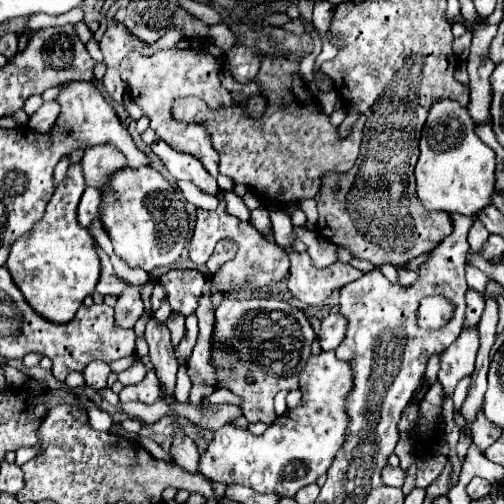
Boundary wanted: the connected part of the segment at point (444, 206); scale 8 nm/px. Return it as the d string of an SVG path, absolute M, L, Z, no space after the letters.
M440 99L430 107L428 119L422 129L420 139L420 157L416 163L416 187L418 199L430 211L456 211L468 217L474 217L476 211L490 203L490 195L494 193L494 165L496 165L494 151L480 141L474 133L472 117L468 115L466 107L452 99Z

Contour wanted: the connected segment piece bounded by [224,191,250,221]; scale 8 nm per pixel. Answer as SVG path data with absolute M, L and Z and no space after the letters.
M226 191L226 193L224 193L224 197L226 197L226 207L228 207L228 213L236 215L240 221L250 221L250 209L242 203L242 199L240 199L236 193Z

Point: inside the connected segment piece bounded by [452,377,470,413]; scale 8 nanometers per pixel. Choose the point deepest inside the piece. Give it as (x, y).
(461, 391)

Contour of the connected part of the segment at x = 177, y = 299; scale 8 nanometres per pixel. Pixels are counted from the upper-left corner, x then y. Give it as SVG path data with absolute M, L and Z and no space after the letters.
M172 269L158 279L170 299L170 307L174 313L190 315L198 307L198 299L202 295L202 287L206 283L204 275L196 269Z

